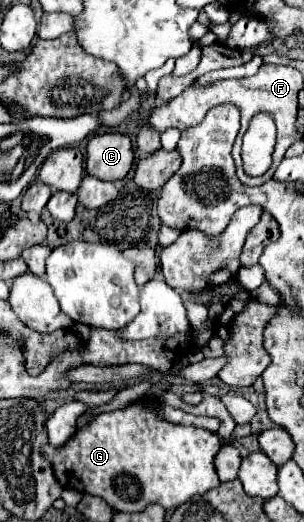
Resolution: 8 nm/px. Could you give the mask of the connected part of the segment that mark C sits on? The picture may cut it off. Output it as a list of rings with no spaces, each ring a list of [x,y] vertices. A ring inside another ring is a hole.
[[[100,133],[86,147],[86,173],[102,181],[122,181],[134,165],[134,151],[128,135]]]

